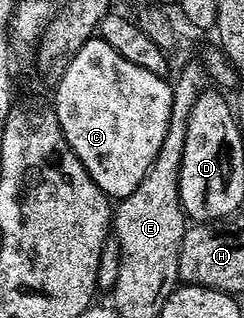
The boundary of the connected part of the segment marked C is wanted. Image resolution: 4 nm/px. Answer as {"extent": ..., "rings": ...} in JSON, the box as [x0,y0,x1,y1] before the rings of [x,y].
{"extent":[51,35,173,199],"rings":[[[94,35],[79,47],[71,59],[70,65],[55,86],[55,92],[57,94],[51,97],[51,104],[58,115],[59,127],[62,128],[62,133],[66,137],[71,151],[82,161],[83,167],[90,173],[91,179],[110,199],[120,199],[131,195],[131,191],[135,191],[135,187],[139,187],[143,175],[147,175],[147,167],[151,167],[155,155],[159,155],[159,146],[163,143],[163,135],[167,135],[167,123],[171,119],[171,103],[173,102],[172,84],[164,77],[151,75],[151,71],[143,71],[143,67],[135,67],[135,63],[127,63],[127,59],[123,59],[123,55],[119,55],[119,51],[113,50],[108,43],[103,43],[101,37]]]}

